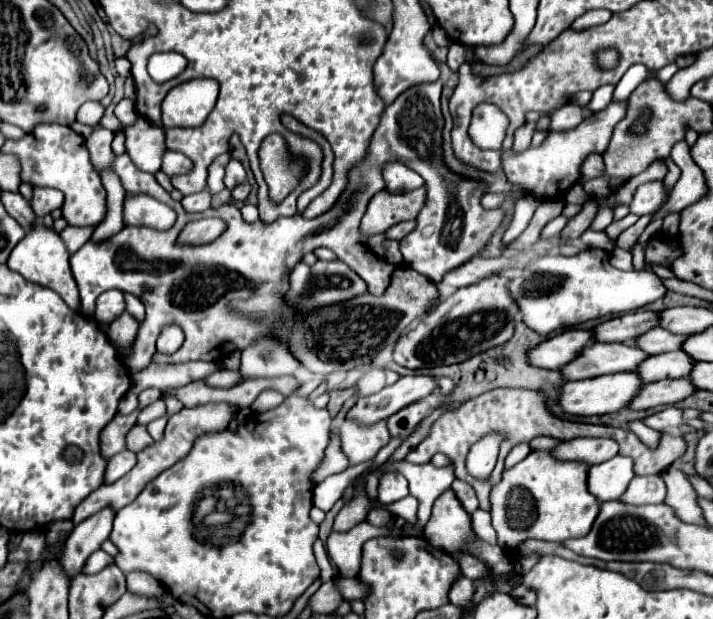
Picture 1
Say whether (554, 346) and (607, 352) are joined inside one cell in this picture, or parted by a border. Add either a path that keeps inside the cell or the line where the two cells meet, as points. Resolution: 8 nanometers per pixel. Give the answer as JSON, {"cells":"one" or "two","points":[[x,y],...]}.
{"cells":"two","points":[[557,370],[559,367],[569,364],[593,341]]}

